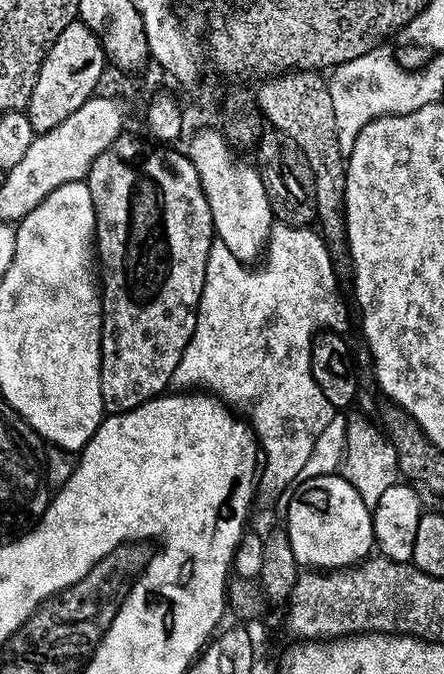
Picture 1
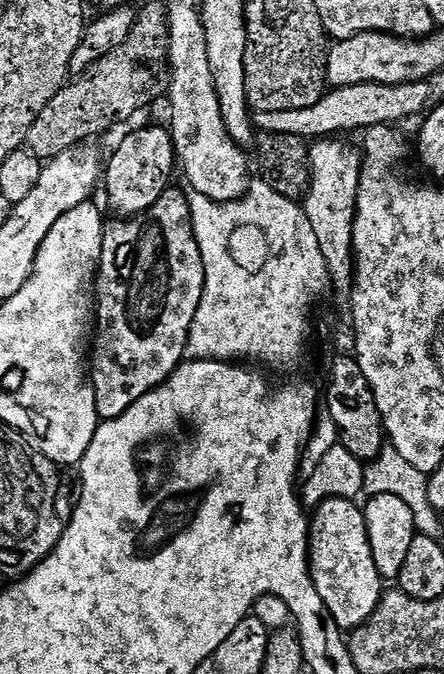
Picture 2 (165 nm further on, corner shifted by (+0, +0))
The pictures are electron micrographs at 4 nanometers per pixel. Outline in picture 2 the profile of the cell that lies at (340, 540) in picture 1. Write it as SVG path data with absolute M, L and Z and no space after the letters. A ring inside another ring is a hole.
M331 499L320 502L310 520L308 567L312 569L312 581L318 594L322 594L322 602L326 602L326 610L330 610L334 622L341 630L360 628L374 614L380 605L382 579L371 554L367 518L356 500Z

